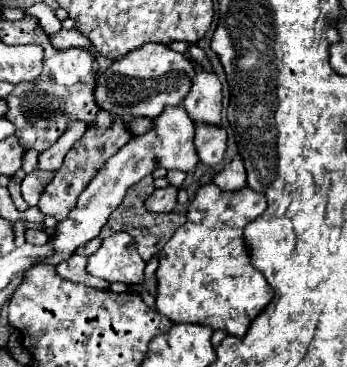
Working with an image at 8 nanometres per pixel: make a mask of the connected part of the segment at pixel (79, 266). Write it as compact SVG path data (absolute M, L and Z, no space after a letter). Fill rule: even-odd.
M72 255L68 261L62 261L60 265L56 265L56 271L60 277L68 279L68 281L76 281L76 283L84 283L88 287L100 287L100 289L108 289L108 281L100 281L98 277L92 277L88 271L86 271L86 263L88 263L88 257L84 255Z

